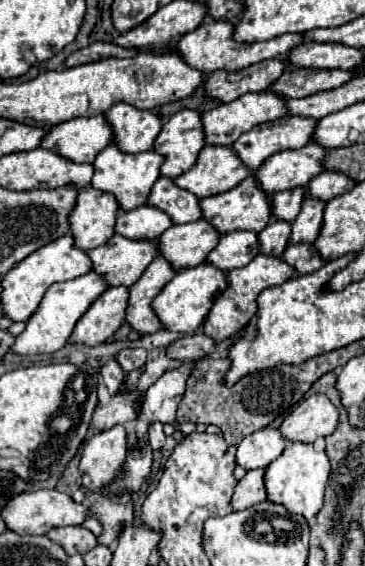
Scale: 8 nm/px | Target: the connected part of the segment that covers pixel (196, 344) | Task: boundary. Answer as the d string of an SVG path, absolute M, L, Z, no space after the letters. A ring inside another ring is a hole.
M196 331L194 335L184 335L182 339L170 343L168 357L182 359L182 361L198 361L204 357L224 357L228 355L230 347L238 341L238 333L224 339L222 343L216 343L212 337L204 335L202 331Z

